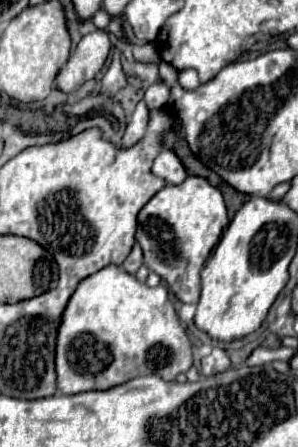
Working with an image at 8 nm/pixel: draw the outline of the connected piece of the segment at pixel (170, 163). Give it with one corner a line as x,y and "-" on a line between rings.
162,149
160,151
160,155
154,159
152,173
156,177
162,177
168,185
178,185
188,177
184,165
180,163
178,155
172,149

